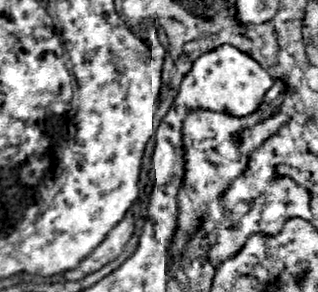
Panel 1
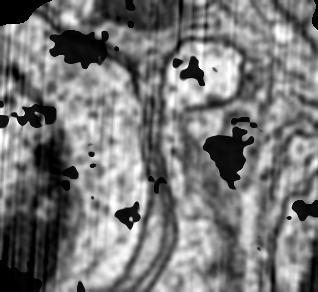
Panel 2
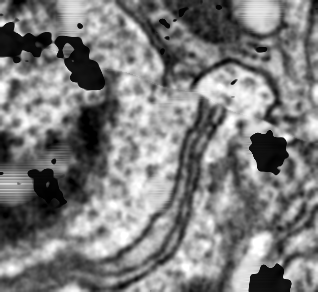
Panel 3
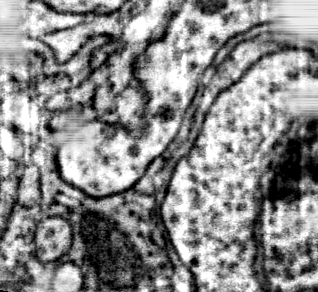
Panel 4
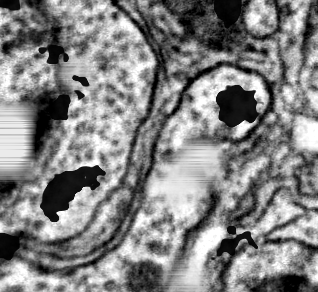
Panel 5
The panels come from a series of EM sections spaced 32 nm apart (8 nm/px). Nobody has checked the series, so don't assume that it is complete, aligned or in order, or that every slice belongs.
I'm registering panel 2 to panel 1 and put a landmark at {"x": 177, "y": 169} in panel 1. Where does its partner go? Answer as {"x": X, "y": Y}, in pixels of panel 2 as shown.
{"x": 192, "y": 174}

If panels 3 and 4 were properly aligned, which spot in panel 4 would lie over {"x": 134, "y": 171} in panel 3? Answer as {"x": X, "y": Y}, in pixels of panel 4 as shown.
{"x": 248, "y": 128}

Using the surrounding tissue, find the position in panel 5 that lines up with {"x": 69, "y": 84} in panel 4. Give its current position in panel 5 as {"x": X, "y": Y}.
{"x": 270, "y": 170}

